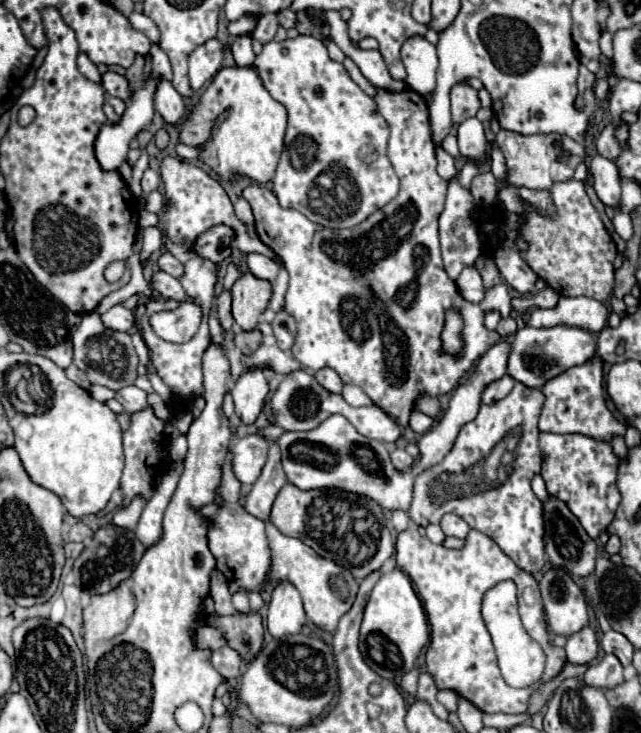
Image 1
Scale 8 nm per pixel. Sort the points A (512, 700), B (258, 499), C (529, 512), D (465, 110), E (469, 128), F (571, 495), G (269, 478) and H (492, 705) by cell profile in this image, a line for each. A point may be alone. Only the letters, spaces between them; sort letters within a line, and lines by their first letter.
A H
B G
C
D
E
F

